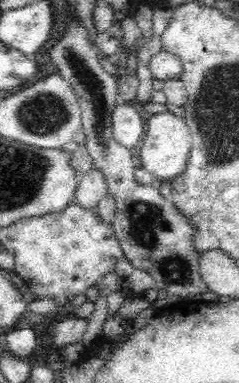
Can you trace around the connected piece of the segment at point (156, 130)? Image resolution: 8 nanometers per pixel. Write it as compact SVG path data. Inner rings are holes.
M169 111L161 114L145 116L145 132L139 148L142 167L153 174L154 178L170 182L180 173L183 173L185 162L191 148L192 136L187 127L185 118L176 116Z

